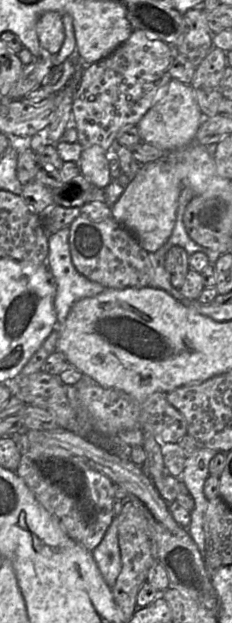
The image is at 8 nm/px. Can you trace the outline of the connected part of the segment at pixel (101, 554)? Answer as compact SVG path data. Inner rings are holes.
M113 517L105 536L100 544L92 551L97 566L111 588L116 584L122 569L121 552L118 539L118 517Z

